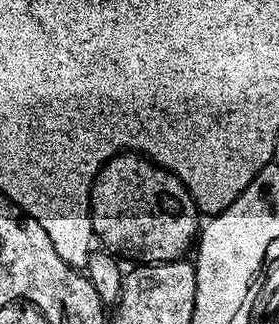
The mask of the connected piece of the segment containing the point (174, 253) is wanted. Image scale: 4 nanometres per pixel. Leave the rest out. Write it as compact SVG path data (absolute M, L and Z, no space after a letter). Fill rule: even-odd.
M126 151L117 154L107 161L95 177L95 185L91 189L91 233L99 236L99 241L103 244L100 246L112 254L124 253L127 257L139 257L135 259L147 263L178 261L186 254L183 252L187 248L192 248L200 225L201 214L177 175L154 165L140 154Z

